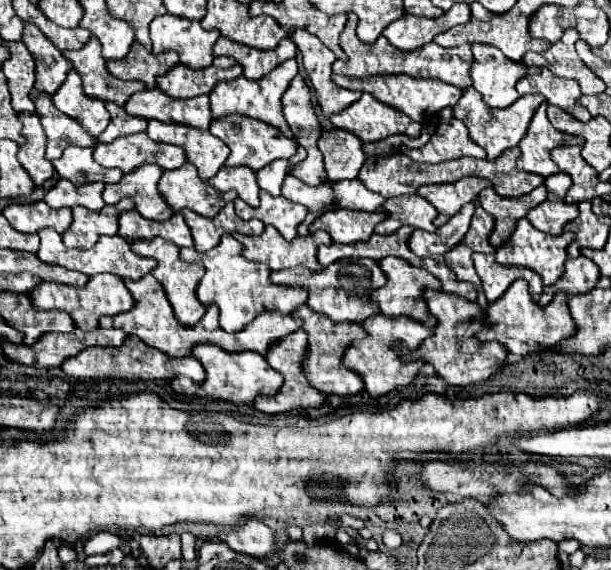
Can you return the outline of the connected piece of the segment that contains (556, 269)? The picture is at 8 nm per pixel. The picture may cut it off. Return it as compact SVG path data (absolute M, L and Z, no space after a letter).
M526 217L518 221L516 225L516 231L512 233L512 239L508 241L506 247L500 247L496 251L496 263L500 265L520 265L520 267L528 267L532 271L536 271L544 285L552 285L556 283L562 273L564 273L564 261L566 261L566 247L574 241L574 235L572 233L562 233L560 237L552 237L548 233L542 233L538 231Z

